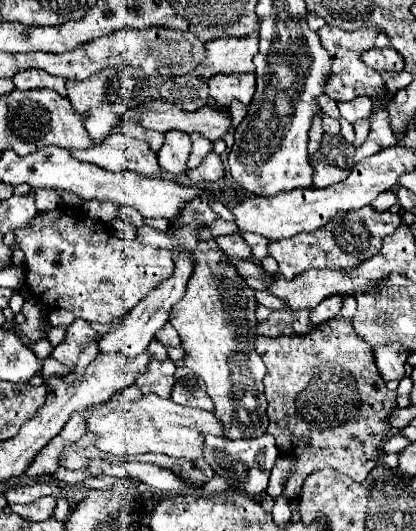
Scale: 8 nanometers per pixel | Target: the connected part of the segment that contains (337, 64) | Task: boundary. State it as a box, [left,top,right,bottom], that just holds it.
[318,26,390,104]

